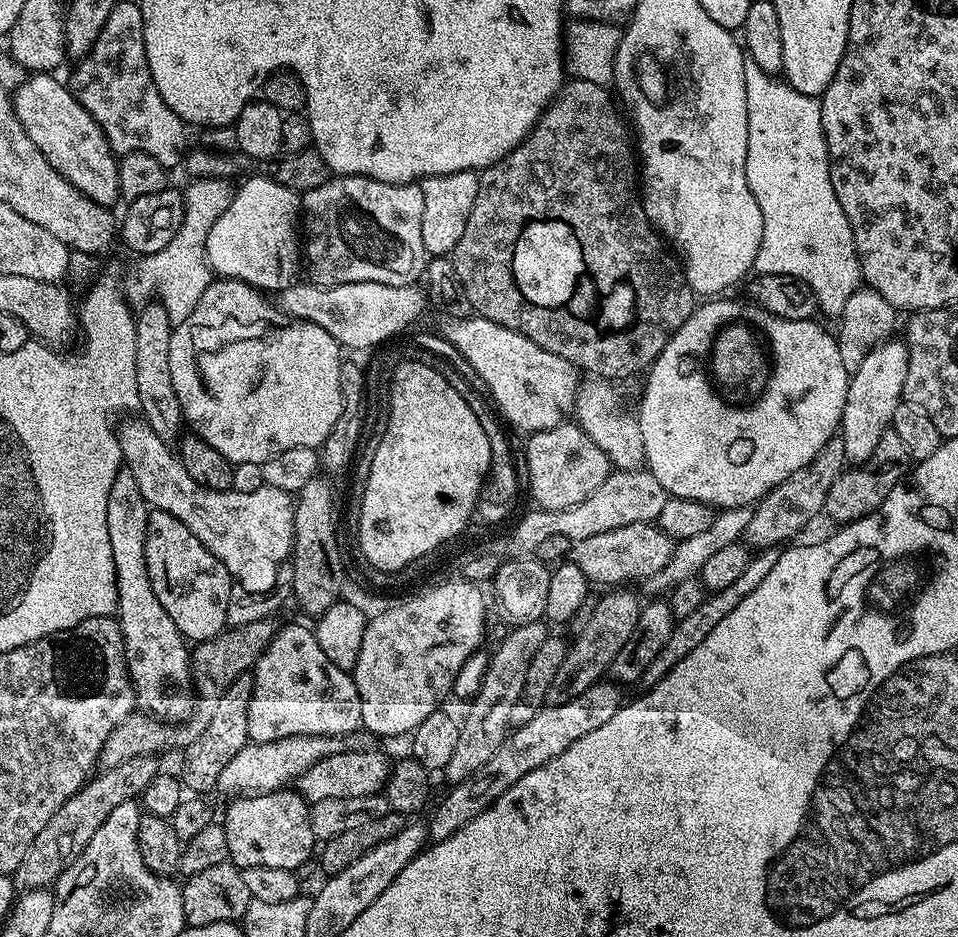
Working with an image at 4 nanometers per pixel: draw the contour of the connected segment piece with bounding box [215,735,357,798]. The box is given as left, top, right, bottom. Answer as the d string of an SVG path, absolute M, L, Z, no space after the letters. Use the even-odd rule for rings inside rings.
M291 736L266 744L253 744L249 742L234 758L230 758L228 765L218 774L215 786L217 793L239 798L241 796L265 796L271 792L281 791L286 785L294 782L314 762L322 762L322 758L330 758L332 754L355 749L357 737L350 736Z

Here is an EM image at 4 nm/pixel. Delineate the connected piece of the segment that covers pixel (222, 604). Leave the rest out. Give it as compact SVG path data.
M155 510L148 513L148 537L144 550L146 570L158 602L174 618L188 642L214 638L228 624L228 599L234 587L233 573L217 553L211 552L178 518Z

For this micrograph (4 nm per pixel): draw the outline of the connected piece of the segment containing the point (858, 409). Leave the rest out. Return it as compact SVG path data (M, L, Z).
M889 338L884 343L872 348L866 358L862 358L862 366L851 373L846 394L846 406L842 410L842 418L838 429L838 439L844 444L846 461L849 465L864 464L878 448L882 434L889 431L894 418L894 410L898 410L904 399L904 383L908 369L908 346L903 339Z

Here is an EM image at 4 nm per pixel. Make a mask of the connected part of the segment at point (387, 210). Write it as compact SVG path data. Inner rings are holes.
M333 175L325 184L314 190L303 193L302 196L302 252L306 257L306 268L312 271L311 279L315 283L332 288L335 284L349 284L350 282L378 282L390 286L406 286L416 284L425 275L429 254L422 246L422 190L419 183L415 184L387 184L372 180L368 176L338 176Z

